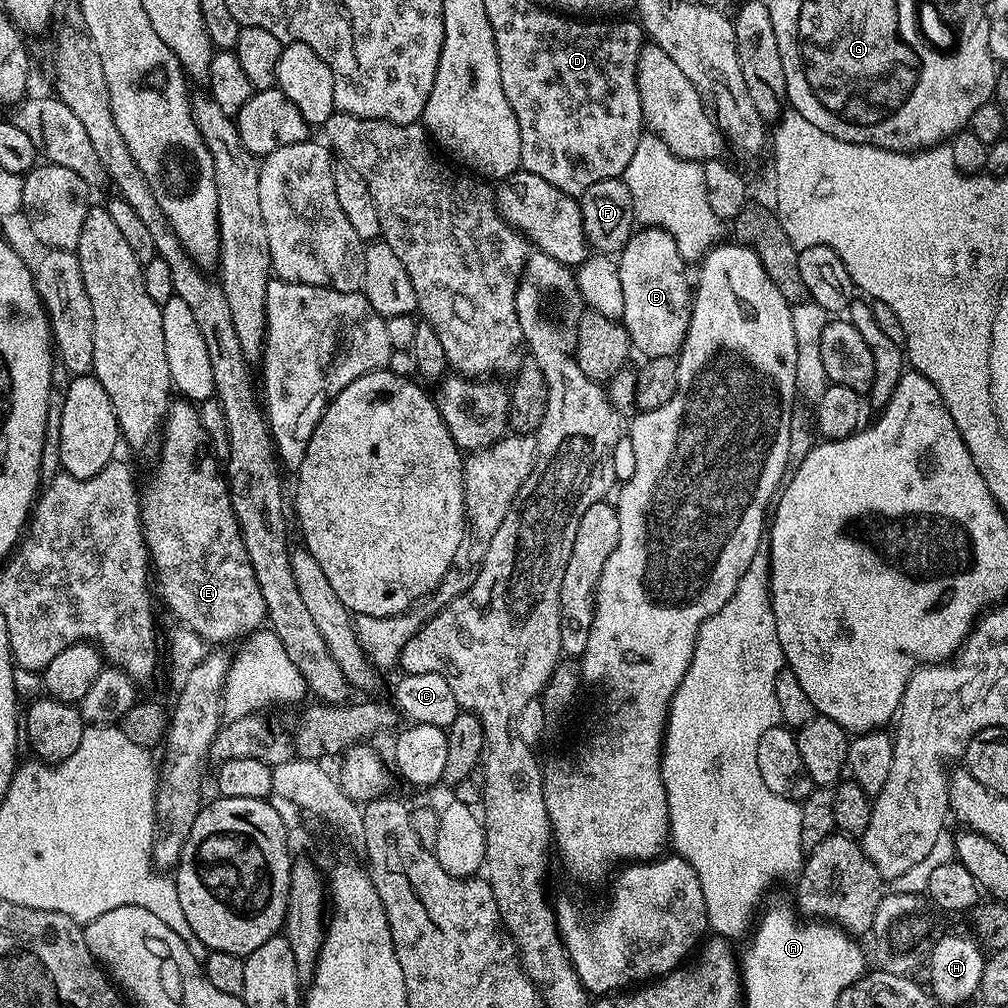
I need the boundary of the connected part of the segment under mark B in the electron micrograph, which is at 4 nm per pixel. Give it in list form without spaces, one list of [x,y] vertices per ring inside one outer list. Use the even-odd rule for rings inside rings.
[[[641,227],[633,231],[632,236],[618,253],[618,267],[622,282],[622,295],[625,303],[622,323],[633,349],[641,352],[641,357],[676,356],[682,342],[686,338],[686,330],[690,326],[692,313],[693,289],[690,280],[684,277],[686,262],[678,254],[678,246],[674,246],[674,238],[661,228]]]

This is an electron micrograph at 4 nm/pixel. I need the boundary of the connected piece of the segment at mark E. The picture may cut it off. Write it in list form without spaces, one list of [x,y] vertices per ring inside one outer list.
[[[169,403],[168,415],[162,425],[162,439],[158,444],[160,461],[148,485],[145,488],[143,485],[138,496],[140,529],[155,581],[157,578],[160,582],[160,596],[165,606],[180,619],[177,621],[183,627],[209,645],[220,646],[223,640],[234,640],[238,636],[244,638],[257,631],[266,620],[264,603],[230,502],[228,481],[217,459],[206,447],[199,411],[191,403],[179,403]]]

